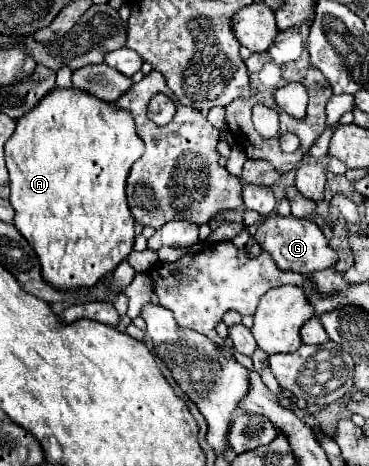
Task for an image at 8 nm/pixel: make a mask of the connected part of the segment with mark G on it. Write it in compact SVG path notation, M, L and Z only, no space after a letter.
M272 214L262 224L258 224L254 240L260 244L260 248L264 252L268 252L274 258L274 262L280 270L312 274L316 270L332 268L338 260L336 252L328 246L328 240L322 234L322 230L308 218L294 218L294 216L282 218L278 214Z

